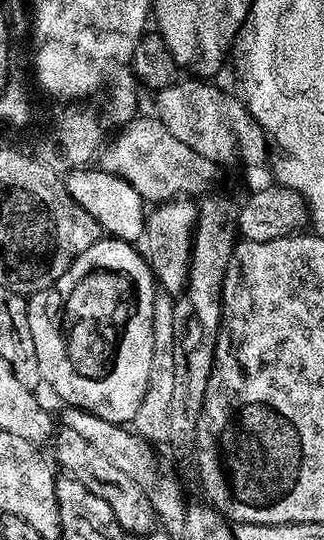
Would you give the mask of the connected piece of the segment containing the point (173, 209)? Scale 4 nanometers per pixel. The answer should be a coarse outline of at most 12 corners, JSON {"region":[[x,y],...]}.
{"region":[[163,201],[146,214],[140,249],[171,295],[190,278],[198,207]]}

